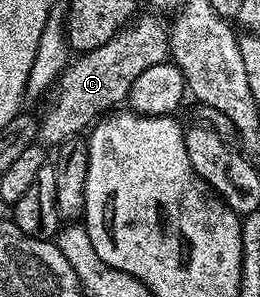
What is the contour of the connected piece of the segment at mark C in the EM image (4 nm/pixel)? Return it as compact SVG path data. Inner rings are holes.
M137 16L106 43L79 54L64 68L55 90L56 102L38 121L38 137L45 146L59 147L66 141L79 138L93 122L127 102L130 87L134 87L134 79L138 79L142 71L169 60L169 26L160 18L163 16L152 16L156 17Z

